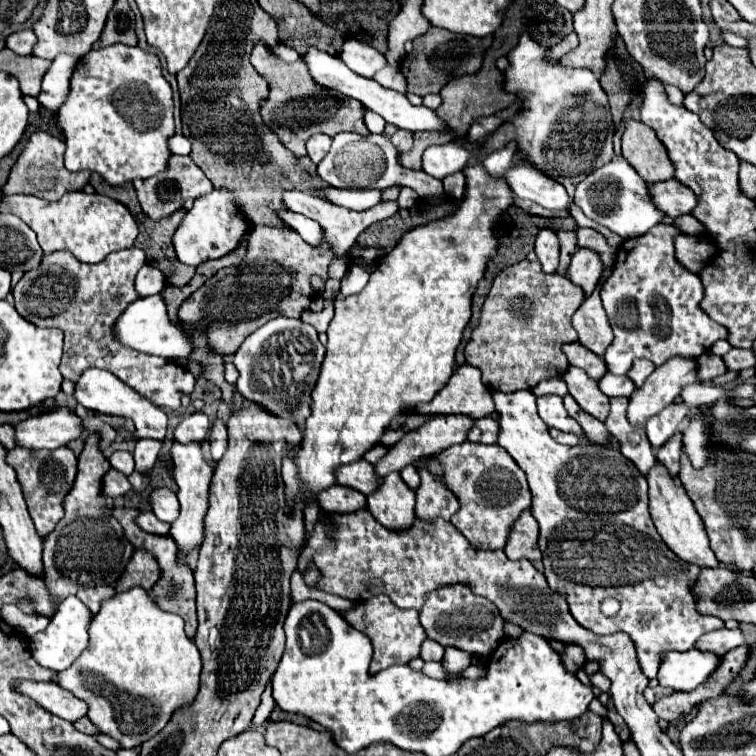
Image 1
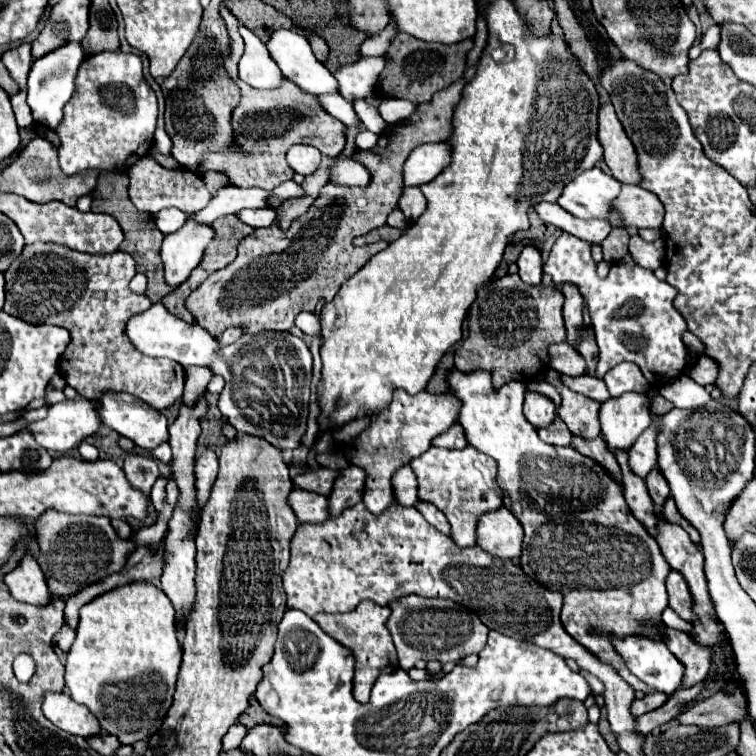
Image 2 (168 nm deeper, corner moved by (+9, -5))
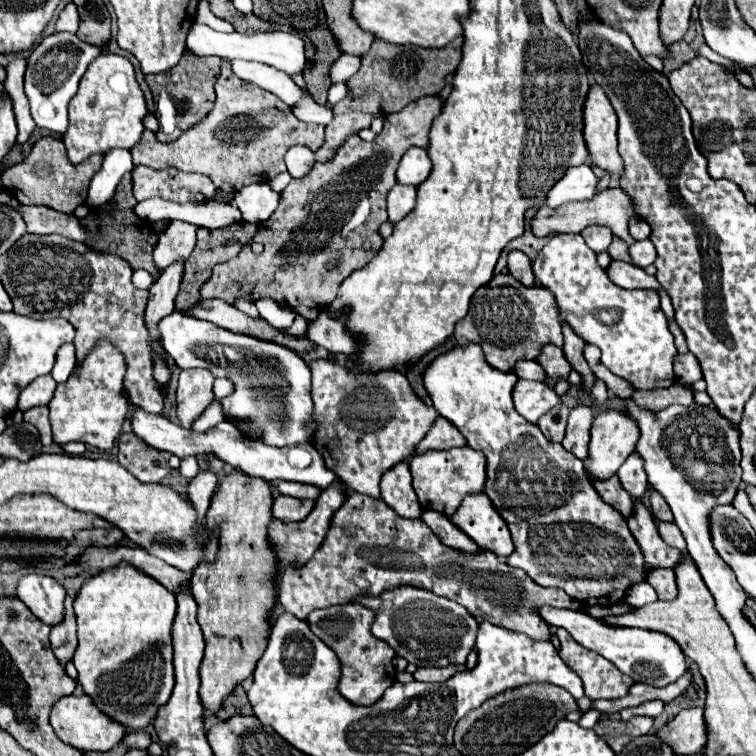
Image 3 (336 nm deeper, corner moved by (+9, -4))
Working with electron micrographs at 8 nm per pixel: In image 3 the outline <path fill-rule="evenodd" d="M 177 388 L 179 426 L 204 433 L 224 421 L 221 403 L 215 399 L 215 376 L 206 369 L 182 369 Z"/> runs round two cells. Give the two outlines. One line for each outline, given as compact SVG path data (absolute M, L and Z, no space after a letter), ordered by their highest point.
M182 369L179 375L176 414L179 426L192 429L194 421L215 400L215 376L206 369Z
M218 399L212 401L212 404L204 410L204 413L192 424L192 429L199 433L204 433L208 429L213 428L221 421L224 421L224 413L222 411L221 403Z

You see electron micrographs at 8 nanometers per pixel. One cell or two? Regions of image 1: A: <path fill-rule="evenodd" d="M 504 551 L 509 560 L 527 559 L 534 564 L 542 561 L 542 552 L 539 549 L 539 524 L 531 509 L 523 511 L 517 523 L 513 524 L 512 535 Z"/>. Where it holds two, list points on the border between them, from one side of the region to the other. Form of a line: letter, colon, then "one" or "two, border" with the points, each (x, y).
A: one

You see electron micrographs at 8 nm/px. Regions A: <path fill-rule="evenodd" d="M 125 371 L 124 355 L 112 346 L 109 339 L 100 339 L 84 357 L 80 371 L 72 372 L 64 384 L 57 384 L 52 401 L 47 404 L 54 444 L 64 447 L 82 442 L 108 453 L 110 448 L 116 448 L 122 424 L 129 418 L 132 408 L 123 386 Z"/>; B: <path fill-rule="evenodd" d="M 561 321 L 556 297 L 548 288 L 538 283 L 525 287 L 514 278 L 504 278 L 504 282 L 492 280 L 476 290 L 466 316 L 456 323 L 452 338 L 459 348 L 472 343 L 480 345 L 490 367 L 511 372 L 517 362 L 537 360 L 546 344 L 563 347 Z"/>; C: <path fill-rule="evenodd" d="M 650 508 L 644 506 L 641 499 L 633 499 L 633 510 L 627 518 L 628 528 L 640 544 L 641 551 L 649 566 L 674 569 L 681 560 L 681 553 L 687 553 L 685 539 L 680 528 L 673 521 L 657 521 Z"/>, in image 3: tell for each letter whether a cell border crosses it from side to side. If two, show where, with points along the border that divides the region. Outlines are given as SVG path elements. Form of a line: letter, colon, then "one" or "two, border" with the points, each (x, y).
A: one
B: one
C: two, border (657, 521), (656, 527), (659, 536), (666, 543), (681, 552)

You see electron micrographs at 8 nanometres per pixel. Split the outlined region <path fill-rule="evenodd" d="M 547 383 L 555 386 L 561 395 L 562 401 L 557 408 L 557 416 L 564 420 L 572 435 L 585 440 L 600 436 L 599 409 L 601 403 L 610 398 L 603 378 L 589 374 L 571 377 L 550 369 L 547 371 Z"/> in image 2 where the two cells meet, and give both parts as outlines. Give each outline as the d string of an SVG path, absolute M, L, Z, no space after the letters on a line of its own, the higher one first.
M555 370L547 371L547 383L555 386L561 395L562 401L557 408L557 416L564 420L572 435L585 440L600 436L600 402L569 391L562 386L559 374Z
M559 374L559 379L562 386L568 388L569 391L585 395L585 397L599 401L600 404L610 398L610 393L606 388L603 378L593 377L593 375L589 374L579 375L577 377Z

